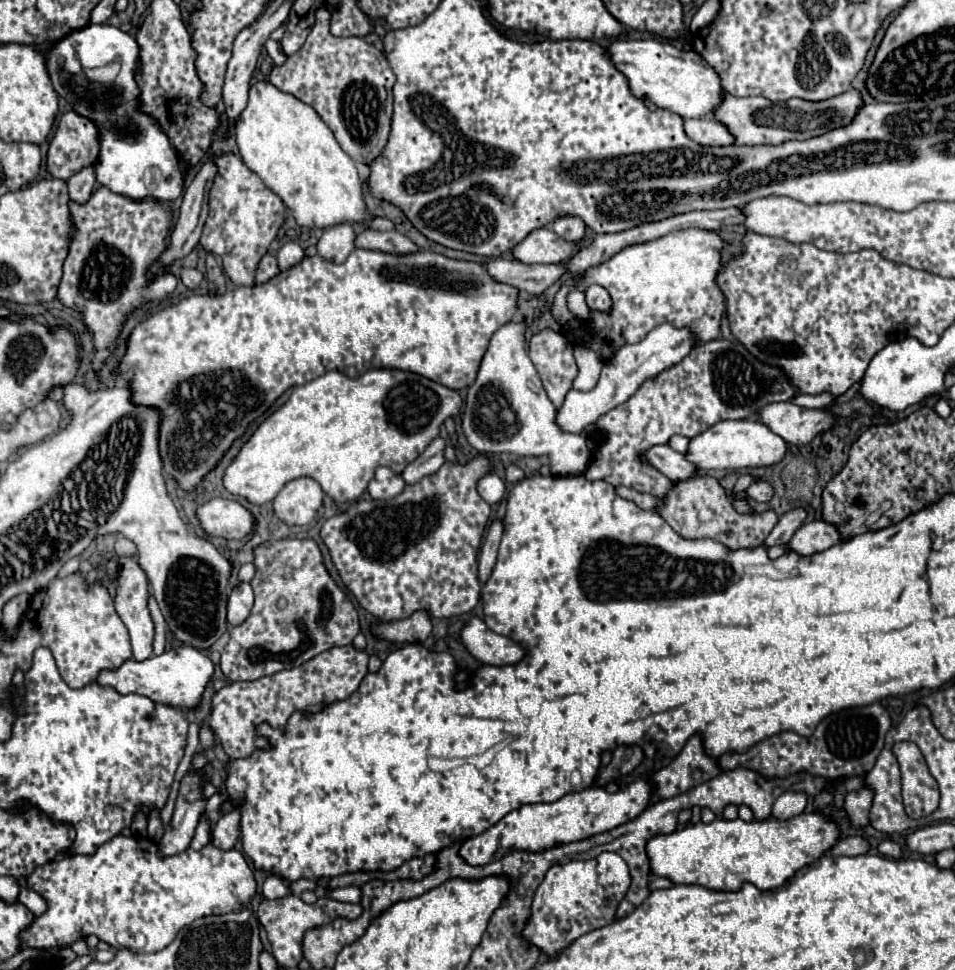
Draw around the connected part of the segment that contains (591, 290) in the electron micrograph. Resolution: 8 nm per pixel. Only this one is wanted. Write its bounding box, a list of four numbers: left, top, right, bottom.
[584,285,612,313]

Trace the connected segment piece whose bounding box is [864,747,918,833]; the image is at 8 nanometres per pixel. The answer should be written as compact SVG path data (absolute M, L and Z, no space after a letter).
M884 747L864 782L874 792L870 825L882 833L904 833L912 825L918 827L918 823L910 821L905 813L900 781L898 762L890 749Z

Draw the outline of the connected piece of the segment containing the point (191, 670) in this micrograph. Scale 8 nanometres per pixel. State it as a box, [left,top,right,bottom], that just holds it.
[98,647,214,709]

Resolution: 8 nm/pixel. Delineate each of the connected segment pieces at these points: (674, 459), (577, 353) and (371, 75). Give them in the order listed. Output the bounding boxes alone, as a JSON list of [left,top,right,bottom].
[[644,445,698,481],[574,343,602,391],[268,9,396,163]]

